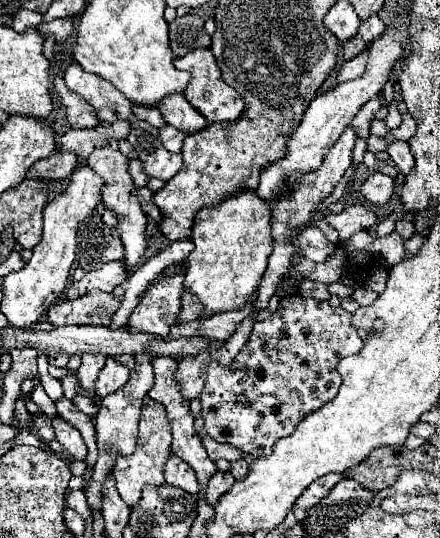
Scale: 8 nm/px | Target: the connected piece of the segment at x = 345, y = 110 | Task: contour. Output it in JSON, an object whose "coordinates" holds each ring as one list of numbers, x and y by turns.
{"coordinates":[[397,19,395,27,387,27,387,31,377,41,373,41,369,45,369,53,371,55,369,55,367,71,365,71,363,77,339,83,333,91,317,95,313,99,313,103,309,105,309,109,303,115,301,125,297,127,297,131,293,133,293,137,287,143,287,155,283,159,279,159,277,163,273,163,273,165,269,165,269,167,265,167,261,171,259,187,255,191,261,199,273,201,281,193,281,183,285,185,285,181,293,173,307,173,307,171,317,169,321,165,325,153,333,147,333,141,337,141,337,137,341,137,341,133,353,121,353,117,357,115,361,105,365,101,369,101,373,95,381,93,383,85,389,79,389,73,391,73,395,61,401,57,403,49,407,47,407,41,409,41,409,19]]}

